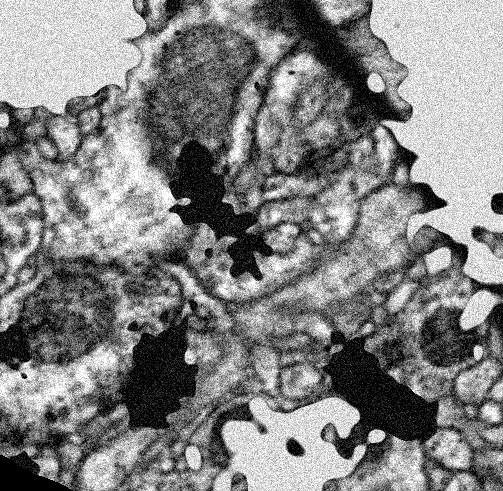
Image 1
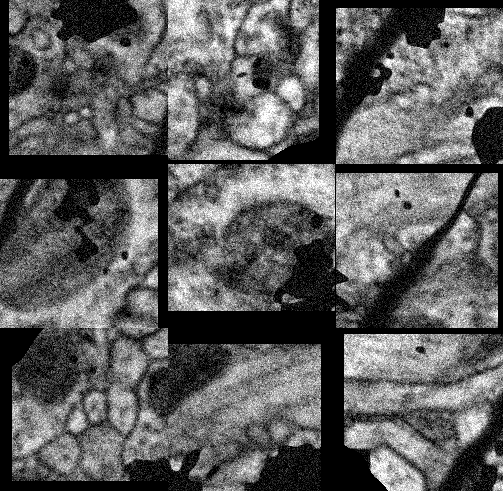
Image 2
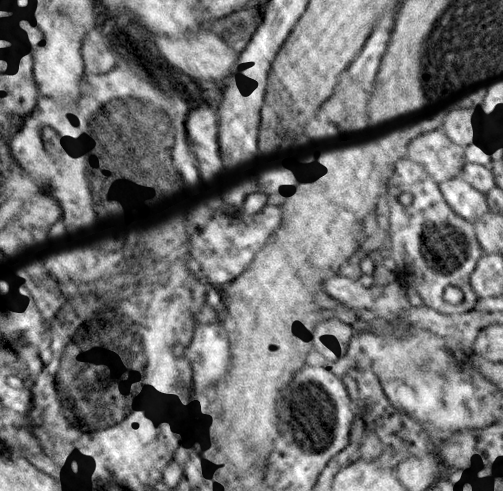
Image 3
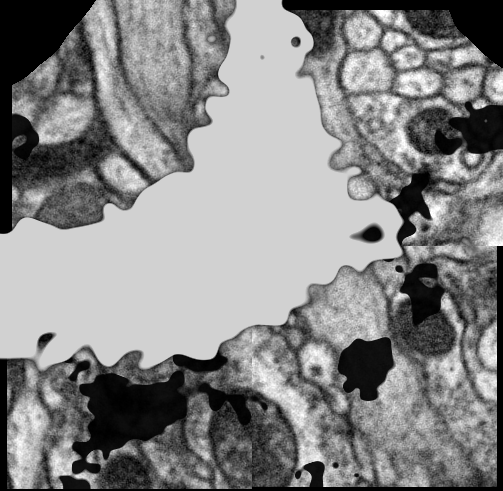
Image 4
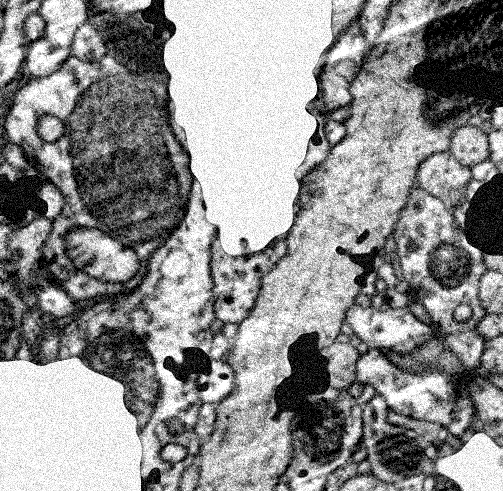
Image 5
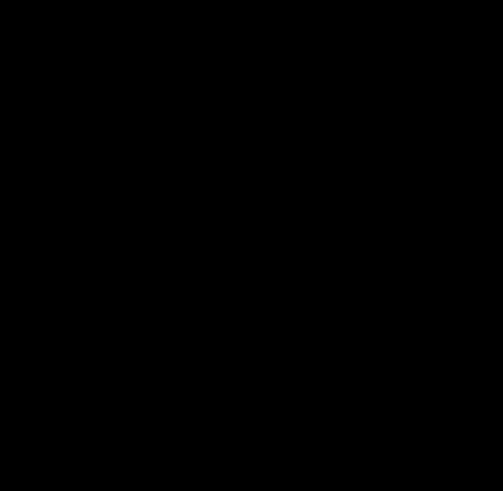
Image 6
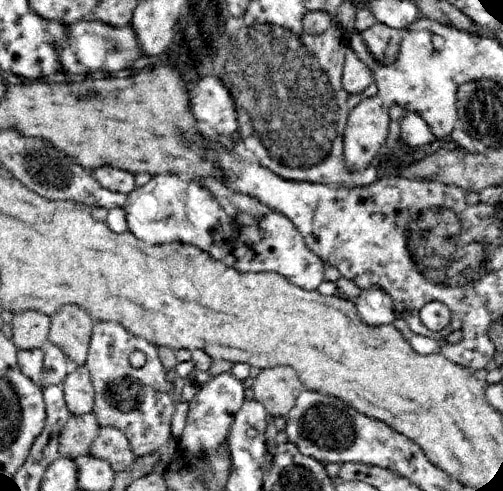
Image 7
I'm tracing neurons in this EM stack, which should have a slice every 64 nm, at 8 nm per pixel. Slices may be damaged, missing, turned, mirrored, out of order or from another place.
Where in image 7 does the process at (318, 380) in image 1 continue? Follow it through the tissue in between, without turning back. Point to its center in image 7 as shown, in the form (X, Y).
(276, 389)

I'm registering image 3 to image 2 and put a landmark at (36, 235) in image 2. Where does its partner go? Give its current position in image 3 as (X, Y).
(156, 172)

